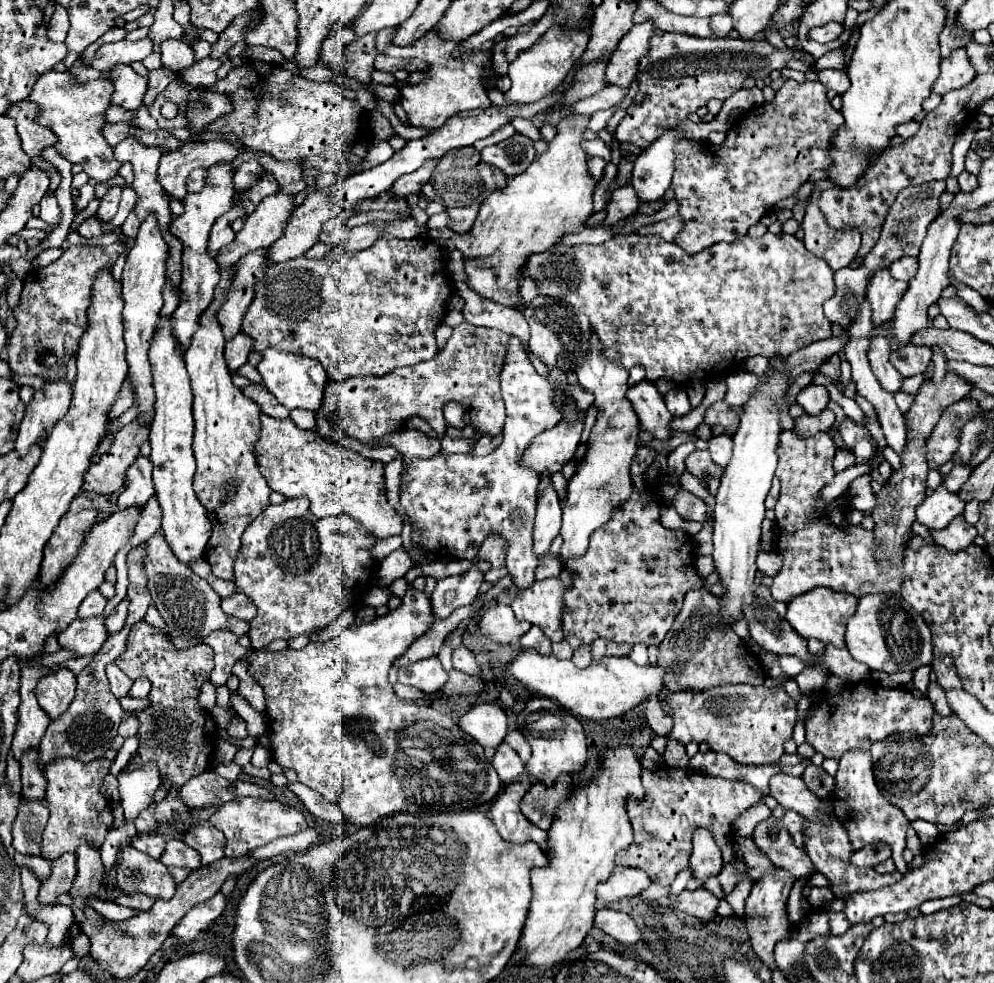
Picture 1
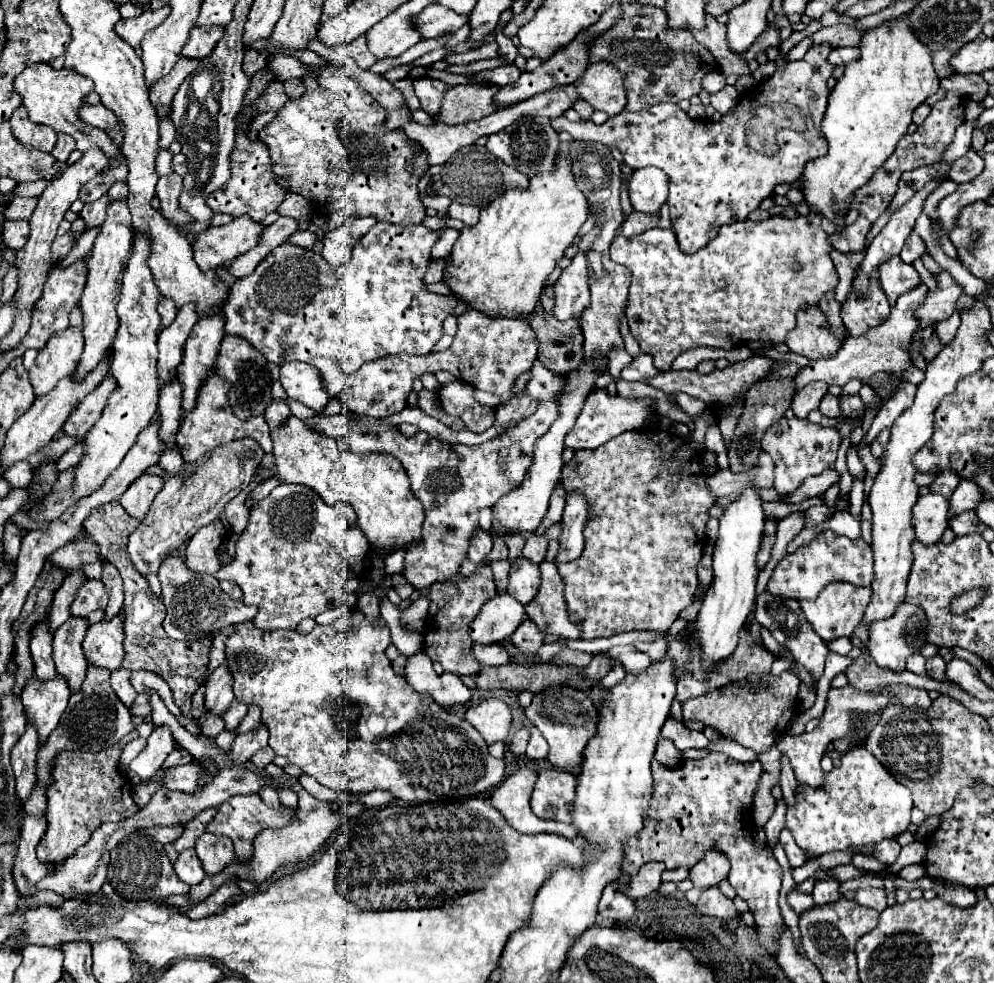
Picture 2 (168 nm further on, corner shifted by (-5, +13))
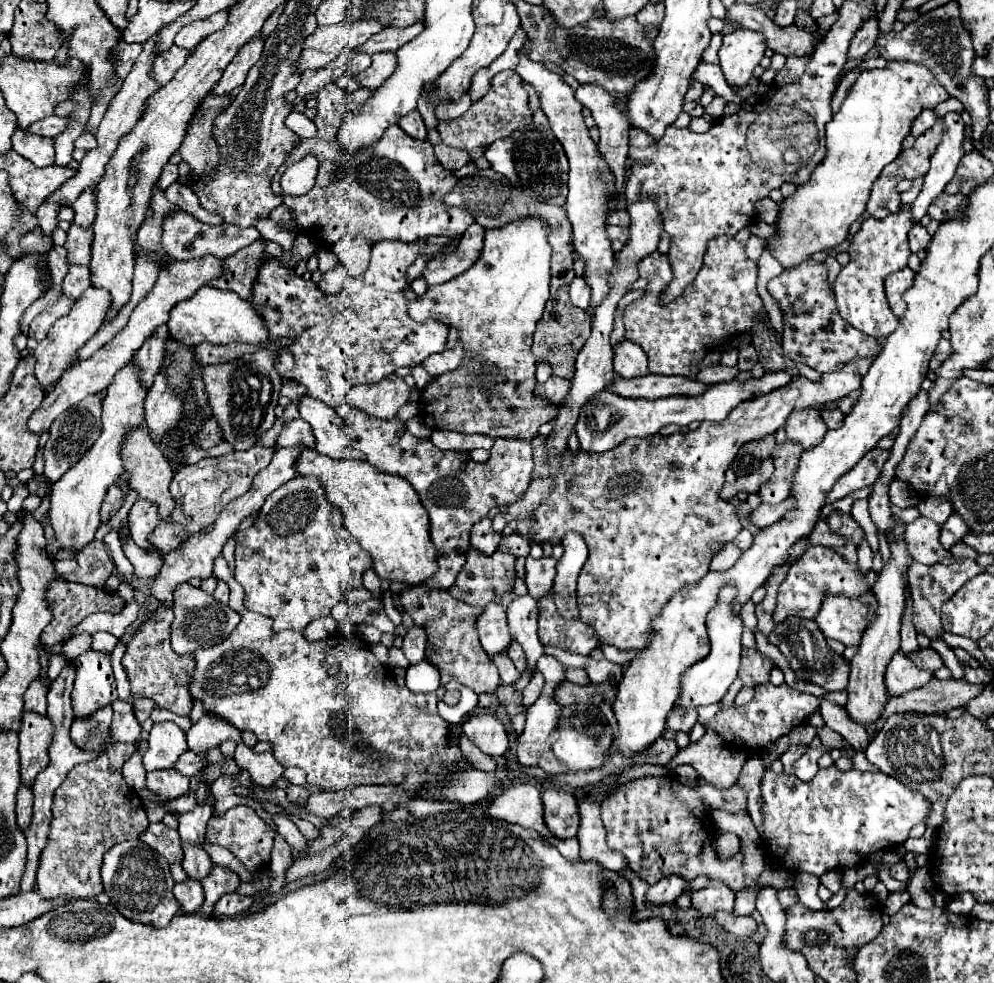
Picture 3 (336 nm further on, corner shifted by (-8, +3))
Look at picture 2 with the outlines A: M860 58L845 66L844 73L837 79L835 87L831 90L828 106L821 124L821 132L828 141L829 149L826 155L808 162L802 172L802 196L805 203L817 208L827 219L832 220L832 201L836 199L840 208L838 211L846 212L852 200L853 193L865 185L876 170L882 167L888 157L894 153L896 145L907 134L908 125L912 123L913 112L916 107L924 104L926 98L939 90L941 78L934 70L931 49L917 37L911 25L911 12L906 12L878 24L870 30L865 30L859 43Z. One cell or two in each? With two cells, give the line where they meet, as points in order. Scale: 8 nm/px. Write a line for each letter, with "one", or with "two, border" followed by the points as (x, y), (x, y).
A: one

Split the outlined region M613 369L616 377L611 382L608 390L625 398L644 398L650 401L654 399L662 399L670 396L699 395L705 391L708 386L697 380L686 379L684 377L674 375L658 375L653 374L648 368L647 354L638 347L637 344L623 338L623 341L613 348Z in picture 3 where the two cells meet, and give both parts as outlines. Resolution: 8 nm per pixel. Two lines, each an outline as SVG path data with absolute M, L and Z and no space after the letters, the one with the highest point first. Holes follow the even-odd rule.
M623 338L623 341L613 348L613 369L616 375L631 379L648 375L647 354L637 344Z
M616 375L608 390L625 398L644 398L650 401L670 396L699 395L708 385L697 380L674 375L648 375L627 379Z

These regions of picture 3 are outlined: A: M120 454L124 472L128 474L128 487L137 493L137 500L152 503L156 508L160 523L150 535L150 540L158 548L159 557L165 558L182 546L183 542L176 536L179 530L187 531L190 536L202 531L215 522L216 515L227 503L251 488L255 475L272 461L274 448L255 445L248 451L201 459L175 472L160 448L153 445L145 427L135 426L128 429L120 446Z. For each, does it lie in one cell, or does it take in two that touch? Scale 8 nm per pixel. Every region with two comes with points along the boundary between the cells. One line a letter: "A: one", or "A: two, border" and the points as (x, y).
A: two, border (175, 472), (169, 486), (174, 500), (171, 520), (160, 520)

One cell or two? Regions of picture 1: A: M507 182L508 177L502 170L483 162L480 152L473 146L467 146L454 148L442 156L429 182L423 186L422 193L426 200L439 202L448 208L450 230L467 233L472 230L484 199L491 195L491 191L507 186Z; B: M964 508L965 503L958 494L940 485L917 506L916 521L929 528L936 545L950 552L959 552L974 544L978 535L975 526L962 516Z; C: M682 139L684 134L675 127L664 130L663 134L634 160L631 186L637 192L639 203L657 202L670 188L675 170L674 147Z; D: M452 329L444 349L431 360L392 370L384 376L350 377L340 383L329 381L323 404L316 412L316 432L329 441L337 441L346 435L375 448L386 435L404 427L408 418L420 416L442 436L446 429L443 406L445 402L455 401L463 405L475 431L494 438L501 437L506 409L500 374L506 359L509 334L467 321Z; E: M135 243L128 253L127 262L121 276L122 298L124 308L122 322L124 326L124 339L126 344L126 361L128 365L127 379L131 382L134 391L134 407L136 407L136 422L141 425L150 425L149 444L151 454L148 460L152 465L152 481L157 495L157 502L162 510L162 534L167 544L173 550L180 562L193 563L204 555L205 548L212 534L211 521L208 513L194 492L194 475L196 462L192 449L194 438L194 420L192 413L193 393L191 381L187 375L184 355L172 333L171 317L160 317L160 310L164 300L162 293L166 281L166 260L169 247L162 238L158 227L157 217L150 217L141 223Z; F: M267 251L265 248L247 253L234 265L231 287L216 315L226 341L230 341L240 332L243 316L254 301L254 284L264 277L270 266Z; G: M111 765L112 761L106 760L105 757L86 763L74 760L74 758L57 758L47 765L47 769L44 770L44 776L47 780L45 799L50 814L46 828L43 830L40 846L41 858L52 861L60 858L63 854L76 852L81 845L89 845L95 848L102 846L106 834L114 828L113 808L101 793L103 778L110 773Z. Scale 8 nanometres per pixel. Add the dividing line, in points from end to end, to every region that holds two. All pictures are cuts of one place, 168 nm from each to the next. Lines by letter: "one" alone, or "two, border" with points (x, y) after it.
A: two, border (479, 207), (474, 204), (450, 207), (448, 209)
B: two, border (961, 515), (957, 515), (941, 529), (931, 531)
C: one
D: one
E: two, border (160, 317), (147, 351), (151, 385), (154, 392), (153, 414), (150, 425)
F: one
G: one

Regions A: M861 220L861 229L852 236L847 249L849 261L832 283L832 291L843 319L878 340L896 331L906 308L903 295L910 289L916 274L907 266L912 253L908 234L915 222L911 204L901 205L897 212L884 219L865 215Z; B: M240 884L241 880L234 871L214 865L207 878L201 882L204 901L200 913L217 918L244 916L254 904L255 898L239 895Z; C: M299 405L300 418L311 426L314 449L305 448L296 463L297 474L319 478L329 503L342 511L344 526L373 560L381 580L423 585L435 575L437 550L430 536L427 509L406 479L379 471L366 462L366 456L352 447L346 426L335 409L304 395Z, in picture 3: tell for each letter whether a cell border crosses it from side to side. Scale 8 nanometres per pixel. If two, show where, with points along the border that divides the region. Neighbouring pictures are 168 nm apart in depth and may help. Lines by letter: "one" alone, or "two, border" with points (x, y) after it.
A: two, border (907, 267), (904, 266), (892, 272), (883, 282), (887, 305), (898, 318)
B: two, border (237, 892), (226, 893), (214, 905), (213, 915)
C: two, border (313, 449), (332, 458), (365, 462)

